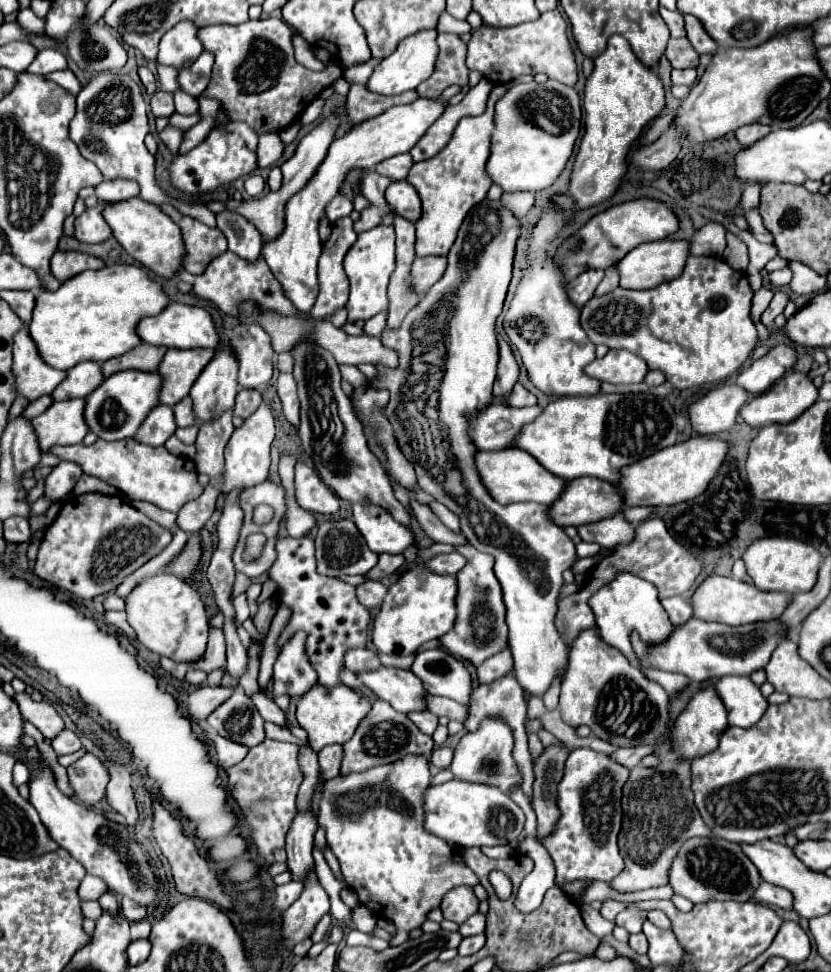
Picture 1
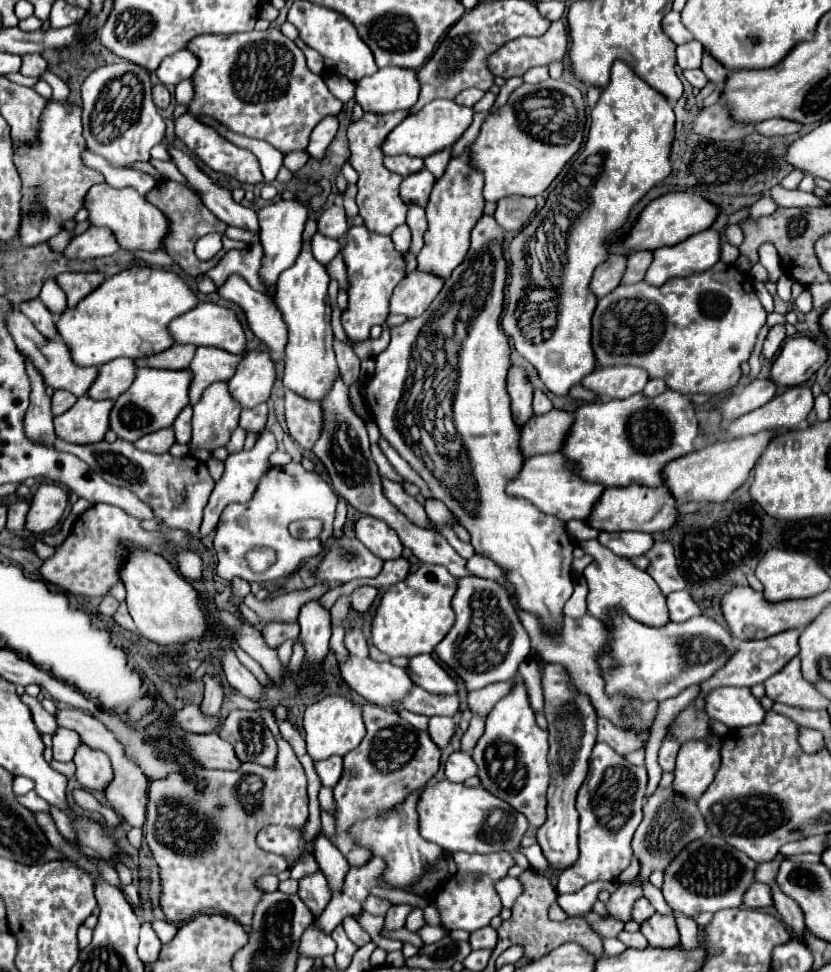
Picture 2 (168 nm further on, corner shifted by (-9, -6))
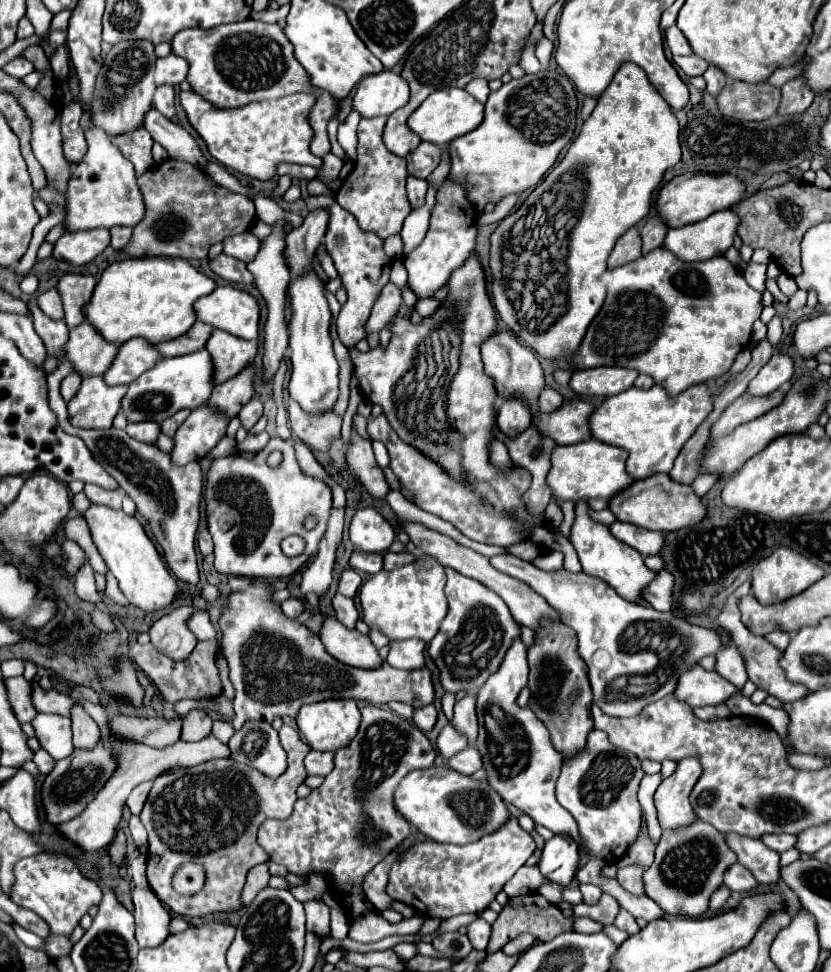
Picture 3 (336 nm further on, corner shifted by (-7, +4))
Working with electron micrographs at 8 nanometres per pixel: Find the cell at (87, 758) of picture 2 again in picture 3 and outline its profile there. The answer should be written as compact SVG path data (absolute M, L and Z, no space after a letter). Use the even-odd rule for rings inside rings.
M74 704L70 712L70 720L72 720L72 732L74 732L74 746L88 748L88 750L94 748L100 740L100 728L96 728L96 722L88 716L88 712L84 712L80 704Z

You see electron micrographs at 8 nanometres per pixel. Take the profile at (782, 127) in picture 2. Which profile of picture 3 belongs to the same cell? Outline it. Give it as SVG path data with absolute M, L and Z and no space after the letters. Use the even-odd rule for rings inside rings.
M792 78L782 86L782 104L778 114L798 114L804 112L814 100L812 88L804 84L804 78Z

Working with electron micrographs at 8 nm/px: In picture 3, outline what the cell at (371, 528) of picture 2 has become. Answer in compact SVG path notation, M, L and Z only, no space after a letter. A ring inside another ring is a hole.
M356 510L350 522L350 540L356 550L362 552L384 552L394 542L394 528L374 510Z

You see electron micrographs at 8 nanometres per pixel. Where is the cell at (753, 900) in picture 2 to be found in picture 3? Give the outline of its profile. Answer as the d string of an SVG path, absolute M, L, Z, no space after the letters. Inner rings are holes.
M738 862L732 864L728 874L724 874L724 884L734 892L748 892L748 890L754 890L758 886L752 872L748 872L748 868L744 868Z

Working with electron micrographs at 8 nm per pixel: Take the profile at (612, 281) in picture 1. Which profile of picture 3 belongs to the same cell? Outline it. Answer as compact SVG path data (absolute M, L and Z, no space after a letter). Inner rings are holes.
M652 216L648 218L648 222L642 226L640 234L642 234L642 250L644 254L648 254L650 250L658 248L662 242L664 242L664 236L668 232L668 226L662 222L660 216Z

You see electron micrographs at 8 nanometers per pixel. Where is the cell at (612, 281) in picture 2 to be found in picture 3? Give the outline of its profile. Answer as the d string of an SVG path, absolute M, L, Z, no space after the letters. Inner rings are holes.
M634 226L624 236L618 238L618 242L616 242L616 246L608 258L608 268L628 264L640 256L642 256L642 238L640 238L638 226Z

